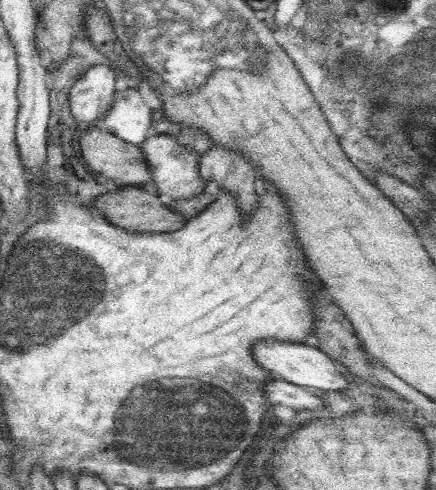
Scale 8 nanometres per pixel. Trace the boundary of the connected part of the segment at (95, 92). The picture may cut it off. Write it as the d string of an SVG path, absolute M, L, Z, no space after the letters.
M94 64L88 67L68 91L67 106L72 119L76 123L101 119L116 92L114 81L111 66Z

